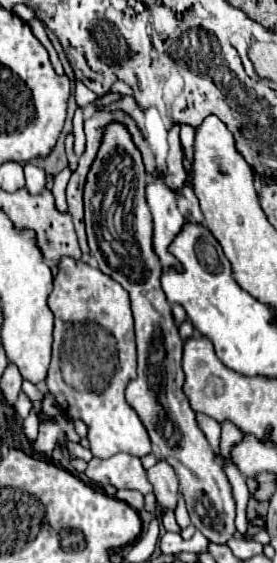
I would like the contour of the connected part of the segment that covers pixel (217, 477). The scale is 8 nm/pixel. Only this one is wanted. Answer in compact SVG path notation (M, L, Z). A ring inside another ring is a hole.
M117 121L109 123L103 131L97 157L83 187L87 241L91 251L99 259L99 269L105 275L113 277L117 283L121 283L131 297L139 367L137 377L131 379L127 385L125 399L141 417L141 423L147 429L153 447L177 471L179 489L185 497L191 523L211 543L225 545L237 531L235 501L227 475L223 473L223 467L215 461L215 453L211 451L207 437L199 429L195 411L189 409L189 399L181 389L181 385L185 383L185 373L181 369L183 339L177 333L171 305L159 283L161 263L157 261L157 253L153 253L153 219L145 205L145 179L147 173L141 151L133 143L131 133L125 125ZM107 251L111 251L113 257L119 261L109 261L105 257Z

